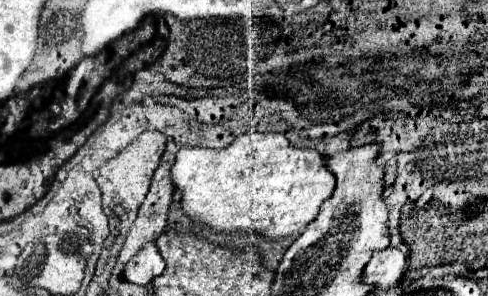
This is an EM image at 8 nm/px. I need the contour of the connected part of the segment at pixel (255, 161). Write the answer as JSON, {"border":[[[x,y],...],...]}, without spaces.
{"border":[[[250,131],[236,137],[226,149],[184,147],[172,167],[174,185],[182,191],[182,207],[188,217],[214,231],[238,233],[258,231],[268,239],[282,239],[306,229],[318,215],[320,205],[332,195],[336,177],[326,169],[324,157],[316,149],[296,149],[282,133]]]}

